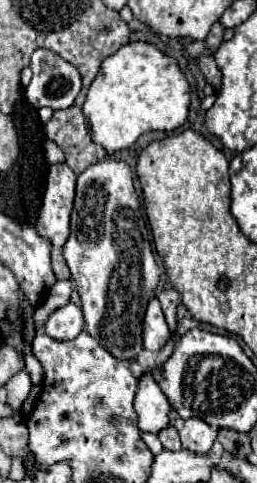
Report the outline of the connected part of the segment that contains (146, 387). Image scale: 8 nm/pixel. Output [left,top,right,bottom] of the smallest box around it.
[135,373,171,435]

